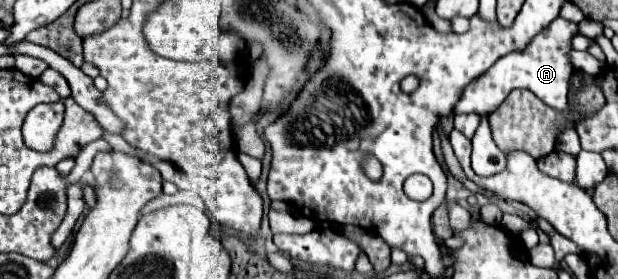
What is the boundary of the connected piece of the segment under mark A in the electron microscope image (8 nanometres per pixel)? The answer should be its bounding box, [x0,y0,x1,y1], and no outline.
[455,17,577,115]

